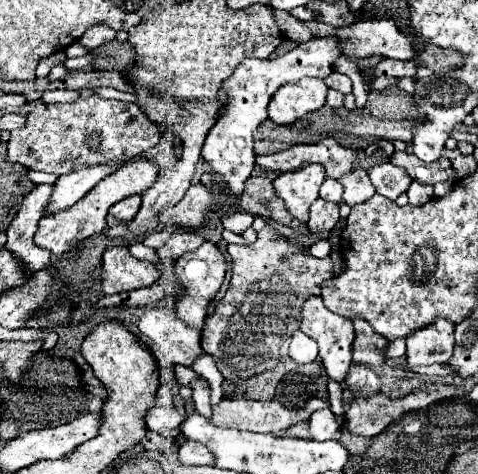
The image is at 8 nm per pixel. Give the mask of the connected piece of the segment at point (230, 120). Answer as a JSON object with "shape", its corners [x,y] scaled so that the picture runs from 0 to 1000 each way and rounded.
{"shape":[[[699,76],[653,80],[636,93],[623,93],[611,110],[582,122],[556,122],[556,127],[519,122],[490,148],[490,156],[477,169],[469,169],[464,186],[456,190],[456,211],[464,215],[460,245],[448,270],[431,287],[423,329],[444,350],[444,363],[452,363],[464,376],[481,409],[502,414],[510,401],[515,376],[531,359],[527,283],[540,270],[540,262],[561,249],[561,219],[573,194],[598,173],[623,173],[636,160],[653,160],[653,165],[686,160],[707,118],[711,118],[707,80]]]}

